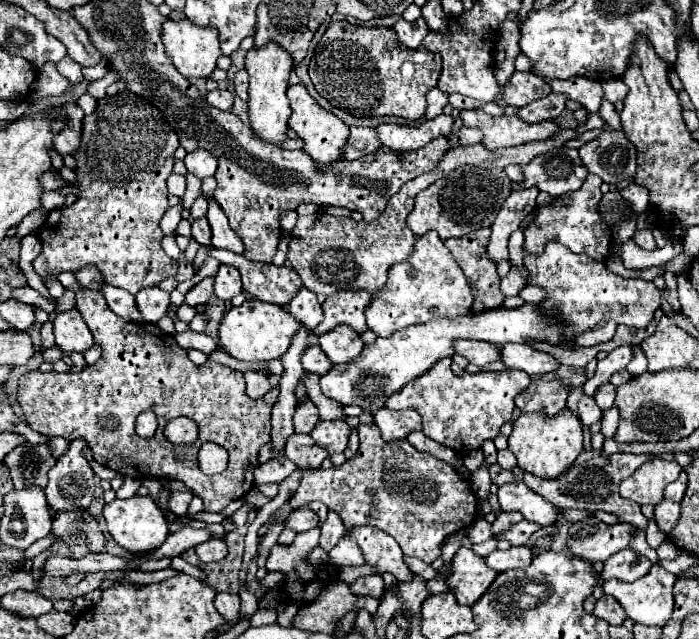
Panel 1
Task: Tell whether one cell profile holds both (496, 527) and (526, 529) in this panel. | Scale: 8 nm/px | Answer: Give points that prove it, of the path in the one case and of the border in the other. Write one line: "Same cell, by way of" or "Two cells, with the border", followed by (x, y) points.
Two cells, with the border (495, 537), (496, 535), (506, 533), (507, 530), (510, 530), (515, 524), (518, 524), (519, 522), (521, 522), (521, 520), (524, 519)

